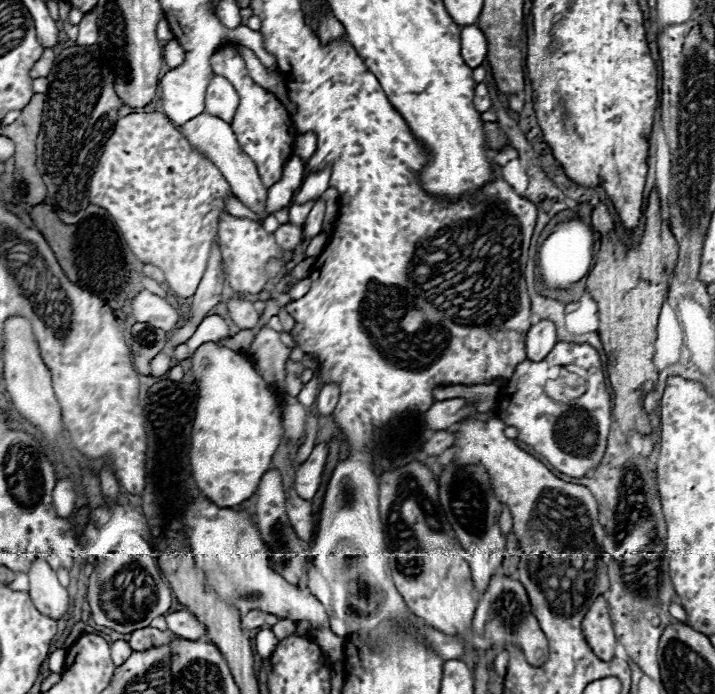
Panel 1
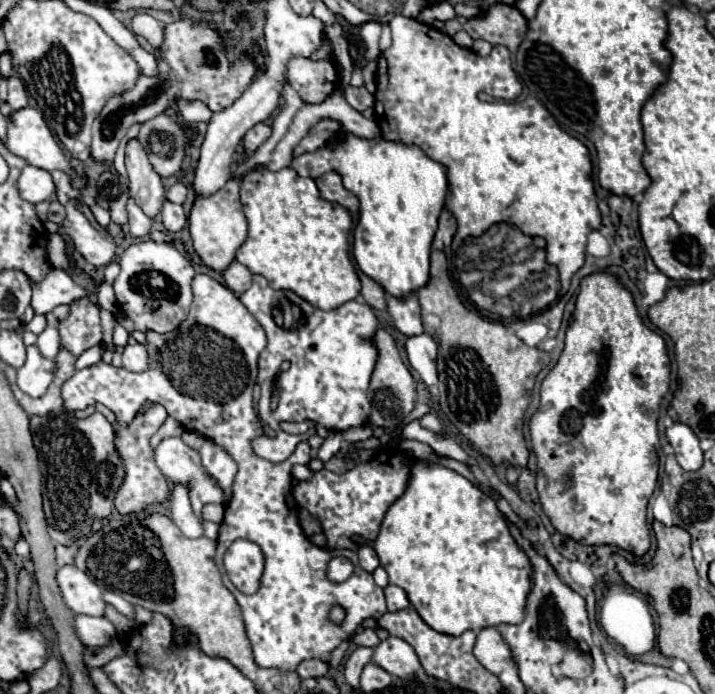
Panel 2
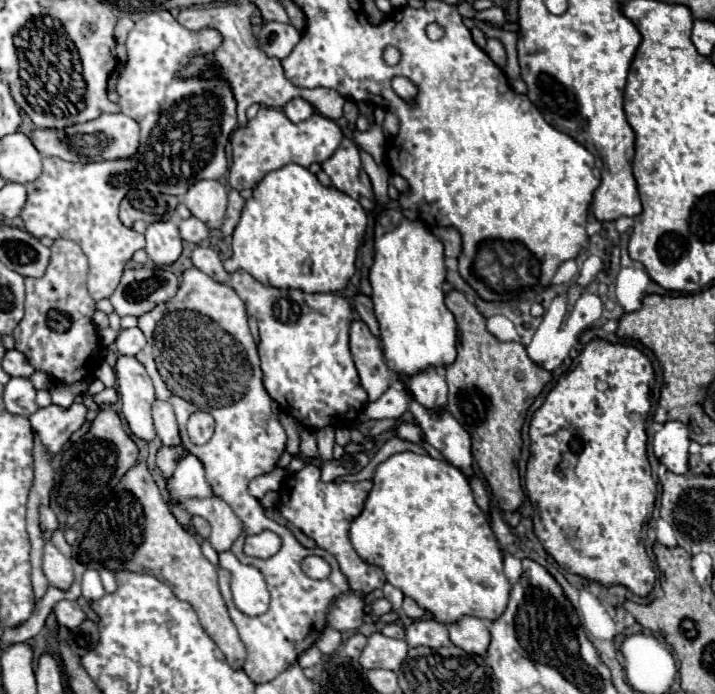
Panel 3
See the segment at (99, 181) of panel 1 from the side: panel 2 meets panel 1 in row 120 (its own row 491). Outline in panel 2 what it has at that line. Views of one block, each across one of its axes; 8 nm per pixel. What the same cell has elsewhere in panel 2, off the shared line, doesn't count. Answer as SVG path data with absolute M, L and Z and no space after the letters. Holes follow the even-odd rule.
M144 404L144 408L136 414L136 418L120 428L116 432L116 438L114 438L114 446L116 446L116 452L120 456L120 460L124 462L124 468L126 468L126 474L124 474L124 482L116 494L116 500L114 500L114 506L120 514L136 514L136 512L142 512L146 506L150 504L158 504L158 502L166 502L168 496L170 496L170 484L166 482L166 478L160 474L158 466L154 460L154 451L150 446L150 438L152 434L164 424L166 420L166 410L160 406L160 404Z

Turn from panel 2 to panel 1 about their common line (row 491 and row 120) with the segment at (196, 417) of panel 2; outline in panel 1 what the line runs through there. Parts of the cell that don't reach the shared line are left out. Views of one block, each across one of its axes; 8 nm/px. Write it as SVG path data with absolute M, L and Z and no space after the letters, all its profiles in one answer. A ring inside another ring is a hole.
M224 42L212 54L210 66L216 76L224 76L240 94L240 106L232 120L232 130L238 136L238 144L242 146L242 150L254 160L264 188L270 188L272 184L276 184L282 178L284 164L288 162L288 158L292 154L294 122L292 122L288 110L282 106L282 102L274 94L270 94L268 90L254 84L254 80L248 76L242 56L238 54L238 50L234 50L234 42Z

